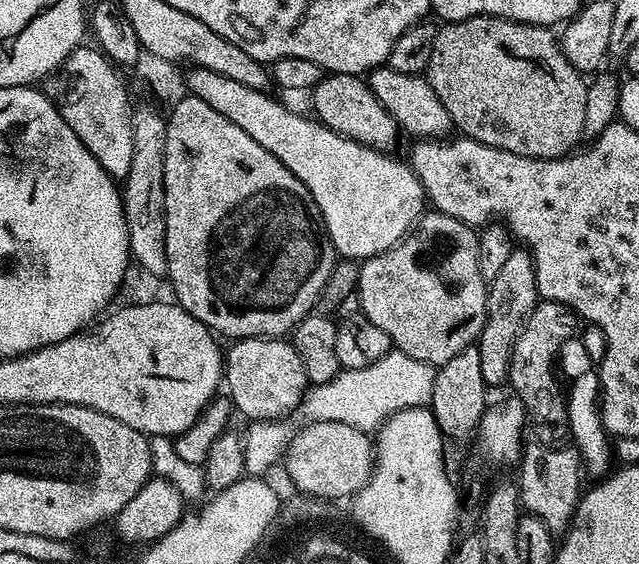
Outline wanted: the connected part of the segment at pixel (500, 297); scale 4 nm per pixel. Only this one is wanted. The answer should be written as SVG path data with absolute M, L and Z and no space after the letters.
M524 247L514 248L507 258L507 263L500 268L499 275L488 282L488 287L485 322L475 344L479 351L479 364L483 370L486 386L504 386L509 379L515 343L524 331L527 319L539 300L533 254Z

